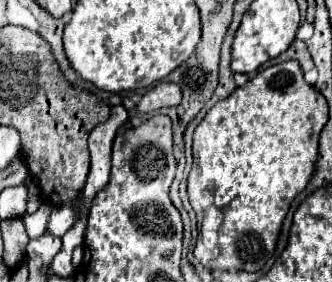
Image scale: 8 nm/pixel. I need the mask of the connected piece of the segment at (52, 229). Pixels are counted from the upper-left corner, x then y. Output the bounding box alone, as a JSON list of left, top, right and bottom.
[46,209,72,237]

